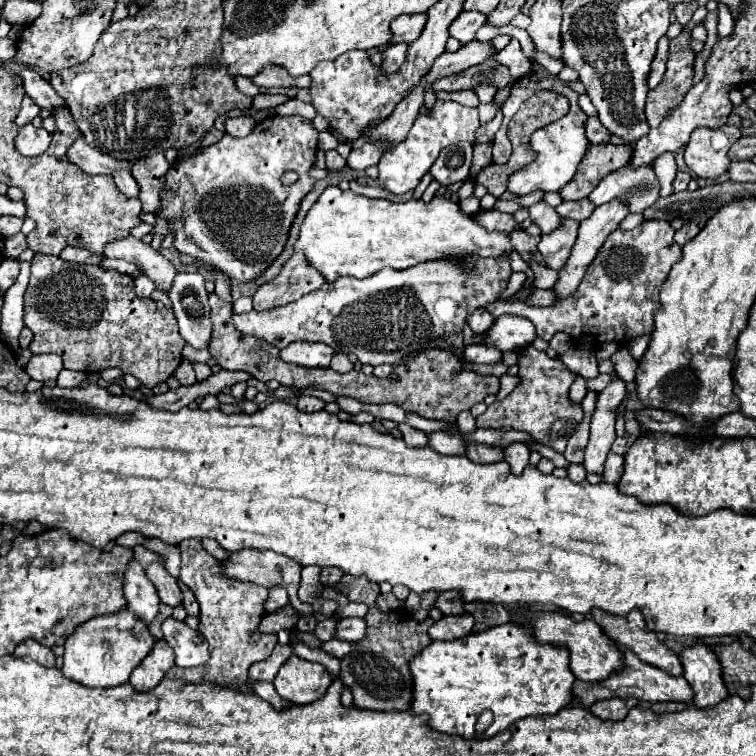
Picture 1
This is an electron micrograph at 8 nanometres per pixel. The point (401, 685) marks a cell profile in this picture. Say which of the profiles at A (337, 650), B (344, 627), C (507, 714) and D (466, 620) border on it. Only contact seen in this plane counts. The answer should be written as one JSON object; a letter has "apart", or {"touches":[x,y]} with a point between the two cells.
{"A":{"touches":[349,652]},"B":{"touches":[365,631]},"C":{"touches":[412,675]},"D":{"touches":[429,634]}}

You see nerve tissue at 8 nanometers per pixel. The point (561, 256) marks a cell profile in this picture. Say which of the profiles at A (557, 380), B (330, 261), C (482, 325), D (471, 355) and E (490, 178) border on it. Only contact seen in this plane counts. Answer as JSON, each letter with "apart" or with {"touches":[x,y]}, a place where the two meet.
{"A":"apart","B":{"touches":[539,251]},"C":"apart","D":"apart","E":"apart"}

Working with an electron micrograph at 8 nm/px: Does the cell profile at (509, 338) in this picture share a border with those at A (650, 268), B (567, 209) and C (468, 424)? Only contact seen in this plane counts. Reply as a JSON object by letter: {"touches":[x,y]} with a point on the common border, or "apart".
{"A":{"touches":[523,317]},"B":"apart","C":"apart"}

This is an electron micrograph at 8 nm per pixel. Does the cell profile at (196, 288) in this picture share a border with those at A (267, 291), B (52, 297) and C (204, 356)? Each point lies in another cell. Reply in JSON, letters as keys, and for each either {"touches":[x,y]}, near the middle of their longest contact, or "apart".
{"A":"apart","B":{"touches":[178,326]},"C":{"touches":[196,348]}}

